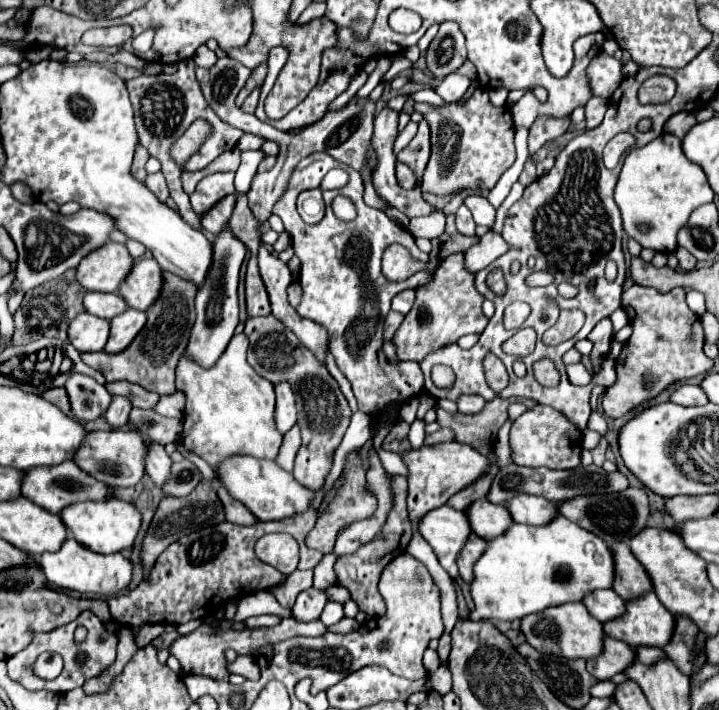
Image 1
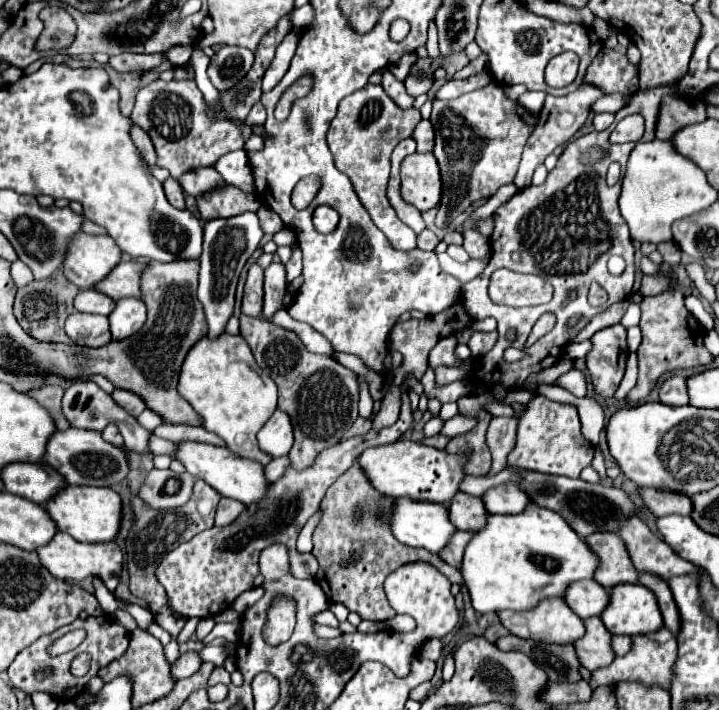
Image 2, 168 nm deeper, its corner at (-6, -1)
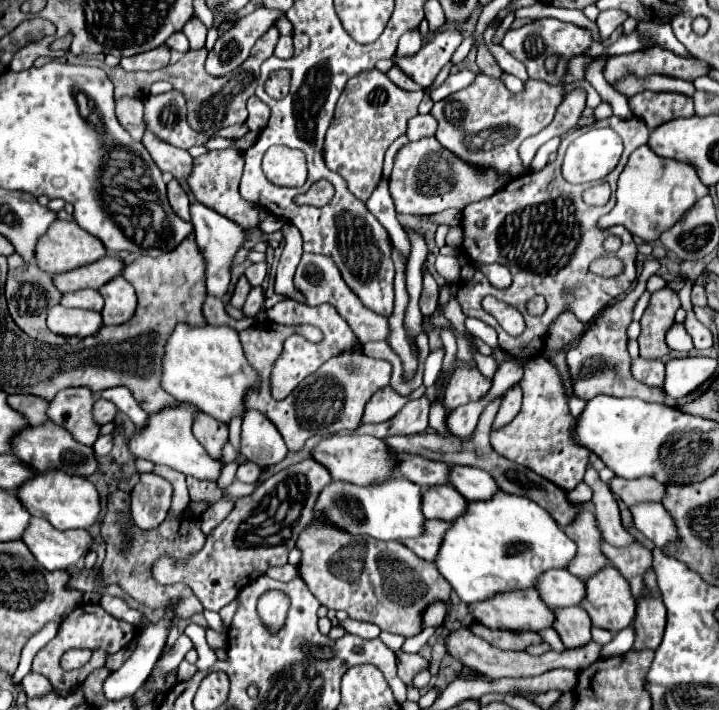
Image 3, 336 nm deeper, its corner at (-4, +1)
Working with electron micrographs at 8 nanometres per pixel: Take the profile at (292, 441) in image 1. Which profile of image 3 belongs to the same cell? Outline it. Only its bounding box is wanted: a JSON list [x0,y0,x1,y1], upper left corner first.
[226,480,259,502]

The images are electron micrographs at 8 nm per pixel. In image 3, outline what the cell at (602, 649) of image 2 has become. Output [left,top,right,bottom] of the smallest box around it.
[553,606,591,648]

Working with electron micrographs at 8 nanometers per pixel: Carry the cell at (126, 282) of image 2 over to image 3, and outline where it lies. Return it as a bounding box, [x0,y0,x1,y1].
[53,256,123,294]

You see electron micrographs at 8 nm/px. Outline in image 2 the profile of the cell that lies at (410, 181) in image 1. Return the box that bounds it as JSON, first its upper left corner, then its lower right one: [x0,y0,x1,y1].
[401,152,441,212]

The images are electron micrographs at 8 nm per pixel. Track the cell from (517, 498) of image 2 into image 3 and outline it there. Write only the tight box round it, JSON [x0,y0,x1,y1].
[451,466,499,502]

